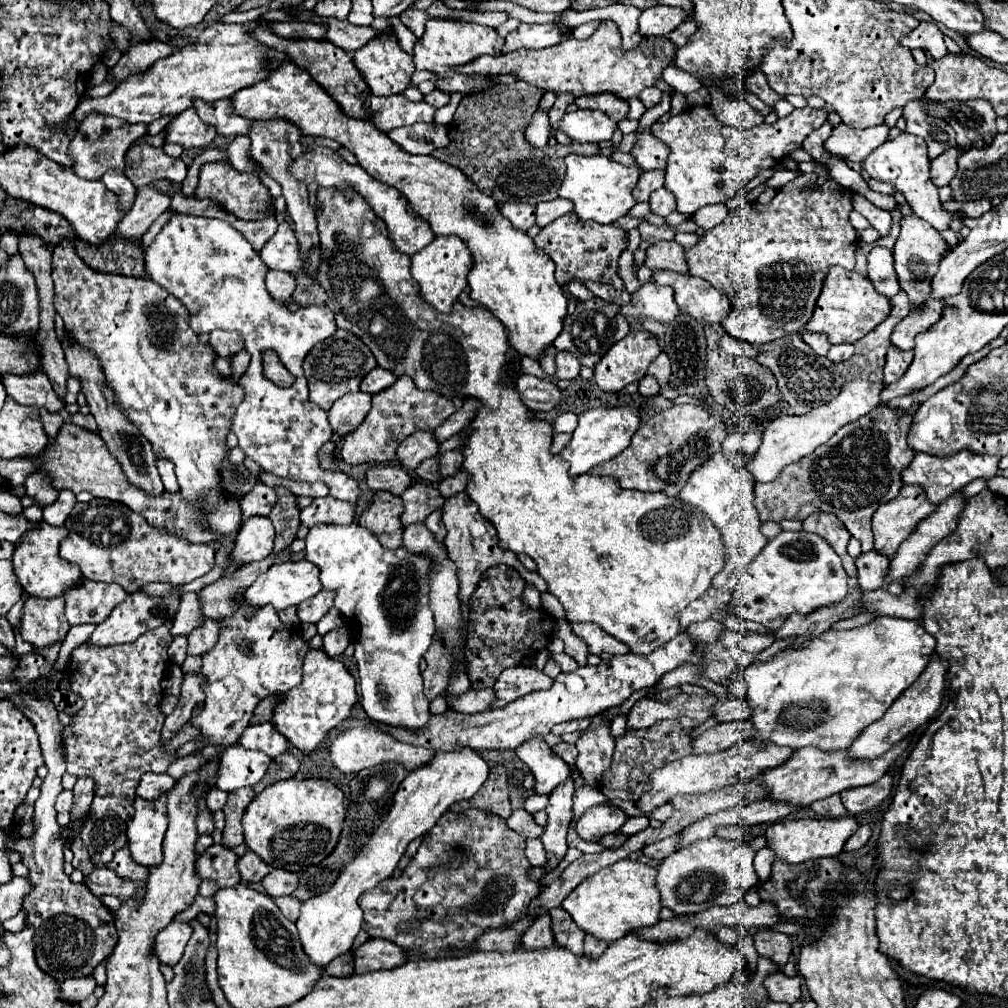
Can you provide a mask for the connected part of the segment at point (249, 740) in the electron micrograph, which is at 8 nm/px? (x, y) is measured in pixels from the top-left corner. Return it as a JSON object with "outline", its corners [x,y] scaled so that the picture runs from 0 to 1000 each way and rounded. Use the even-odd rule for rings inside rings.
{"outline":[[[257,717],[257,719],[247,719],[237,737],[243,743],[257,743],[261,747],[265,747],[267,751],[275,751],[279,747],[285,745],[287,735],[273,723],[271,717]]]}

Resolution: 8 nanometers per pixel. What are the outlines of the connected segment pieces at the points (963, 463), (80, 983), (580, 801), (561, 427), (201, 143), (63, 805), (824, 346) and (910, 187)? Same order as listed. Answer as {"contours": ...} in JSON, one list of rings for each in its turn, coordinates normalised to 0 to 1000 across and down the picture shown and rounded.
{"contours":[[[[955,445],[947,451],[941,451],[941,453],[930,453],[930,451],[924,451],[924,449],[910,449],[908,455],[906,455],[906,461],[902,461],[902,465],[898,465],[898,469],[896,469],[896,479],[914,481],[924,499],[934,499],[936,495],[953,487],[965,475],[987,473],[989,467],[991,467],[991,457],[993,457],[993,451],[961,449],[959,445]]],[[[82,969],[82,971],[64,971],[61,975],[61,985],[66,993],[82,993],[86,987],[94,983],[96,975],[92,969]]],[[[572,775],[572,783],[570,783],[570,789],[568,789],[569,809],[566,815],[567,818],[571,818],[570,816],[578,805],[582,805],[582,803],[588,801],[588,799],[596,799],[596,797],[600,797],[600,795],[602,795],[602,791],[600,791],[594,783],[588,783],[588,781]]],[[[559,410],[559,412],[555,412],[553,416],[551,416],[551,420],[549,420],[549,426],[551,426],[551,430],[568,430],[570,428],[570,424],[572,424],[572,412],[570,410]]],[[[191,106],[178,112],[166,126],[166,142],[178,142],[182,146],[203,146],[213,138],[211,124],[203,124]]],[[[61,785],[57,791],[57,797],[55,797],[55,803],[59,807],[68,807],[70,799],[72,799],[72,785]]],[[[799,328],[799,330],[795,330],[795,336],[797,336],[811,352],[820,352],[820,348],[822,348],[822,344],[824,344],[824,340],[820,338],[820,334],[818,334],[816,330],[803,330],[803,328]]],[[[894,132],[886,140],[878,140],[874,146],[870,146],[856,160],[856,168],[862,172],[864,178],[888,184],[898,193],[898,197],[904,203],[906,211],[910,215],[918,217],[930,229],[941,227],[941,219],[945,217],[947,211],[941,211],[941,209],[934,207],[930,186],[922,180],[922,158],[920,158],[920,152],[918,152],[918,140],[914,140],[914,136],[902,134],[902,132]]]]}

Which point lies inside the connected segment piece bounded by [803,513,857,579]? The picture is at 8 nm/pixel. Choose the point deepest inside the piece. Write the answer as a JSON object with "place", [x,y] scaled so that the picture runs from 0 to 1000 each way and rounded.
{"place":[820,521]}

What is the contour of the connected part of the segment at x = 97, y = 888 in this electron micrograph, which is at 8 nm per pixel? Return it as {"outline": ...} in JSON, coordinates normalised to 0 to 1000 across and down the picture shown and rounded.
{"outline":[[[94,860],[84,872],[82,872],[82,876],[88,880],[88,884],[94,888],[94,890],[102,890],[102,888],[114,888],[114,890],[118,890],[120,894],[124,894],[128,888],[132,888],[134,884],[138,886],[138,890],[140,890],[140,886],[142,886],[142,874],[120,874],[110,862],[100,862],[100,860]]]}

